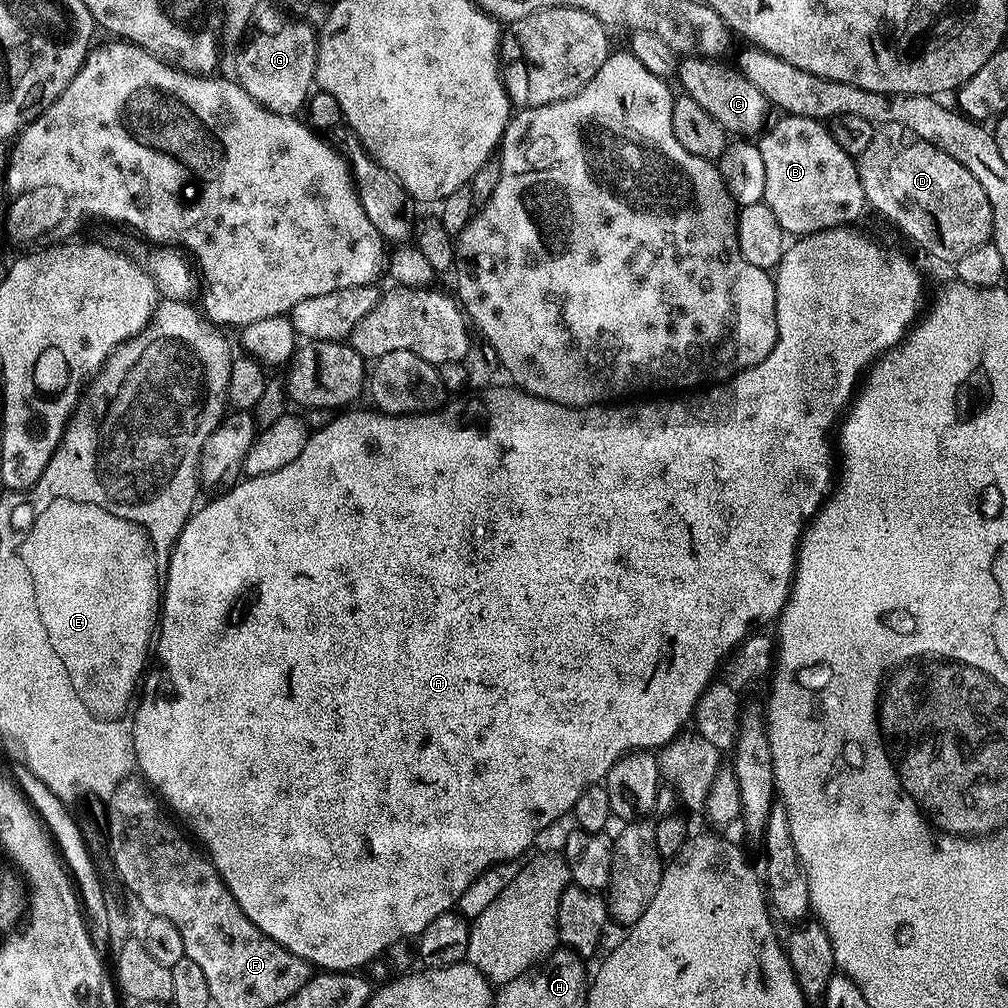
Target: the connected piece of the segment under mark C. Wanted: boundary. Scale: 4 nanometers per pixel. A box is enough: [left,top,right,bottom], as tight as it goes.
[678,58,770,138]

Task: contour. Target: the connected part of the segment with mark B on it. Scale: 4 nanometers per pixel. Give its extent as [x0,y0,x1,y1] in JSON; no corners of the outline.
[759,115,866,238]

